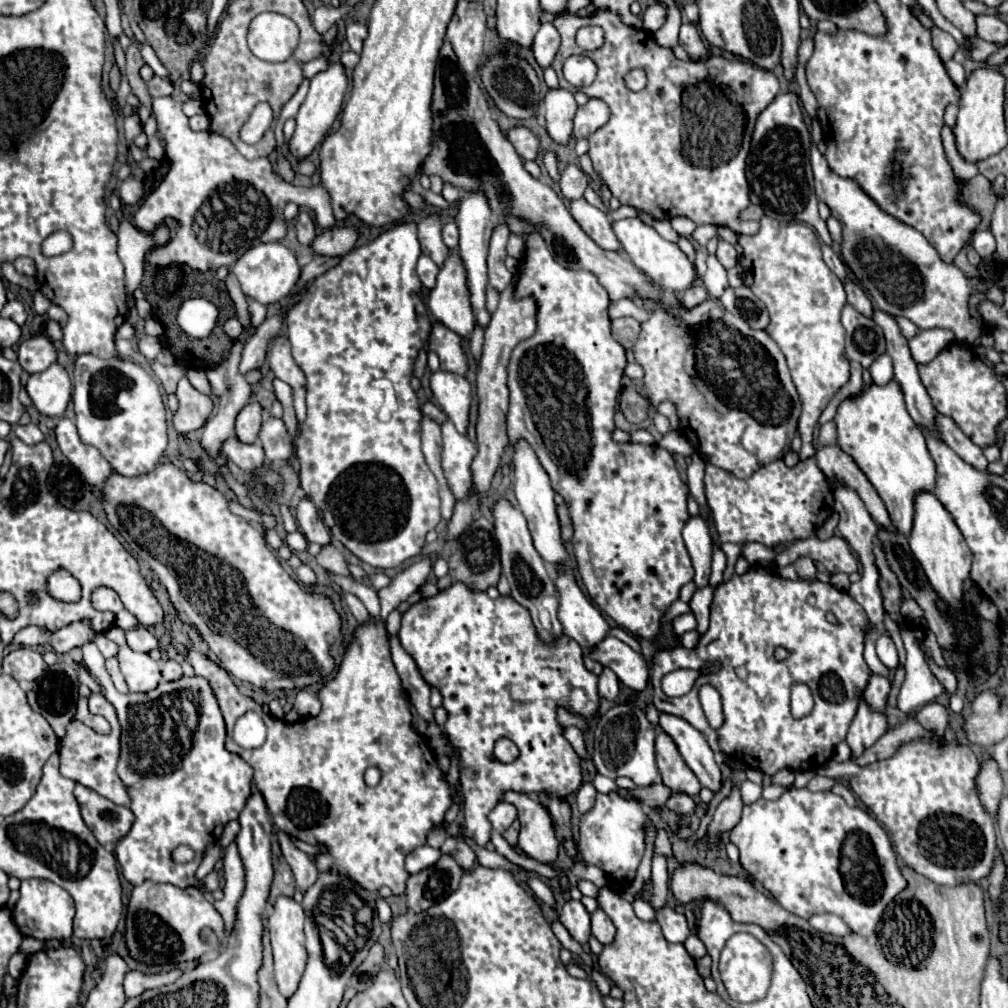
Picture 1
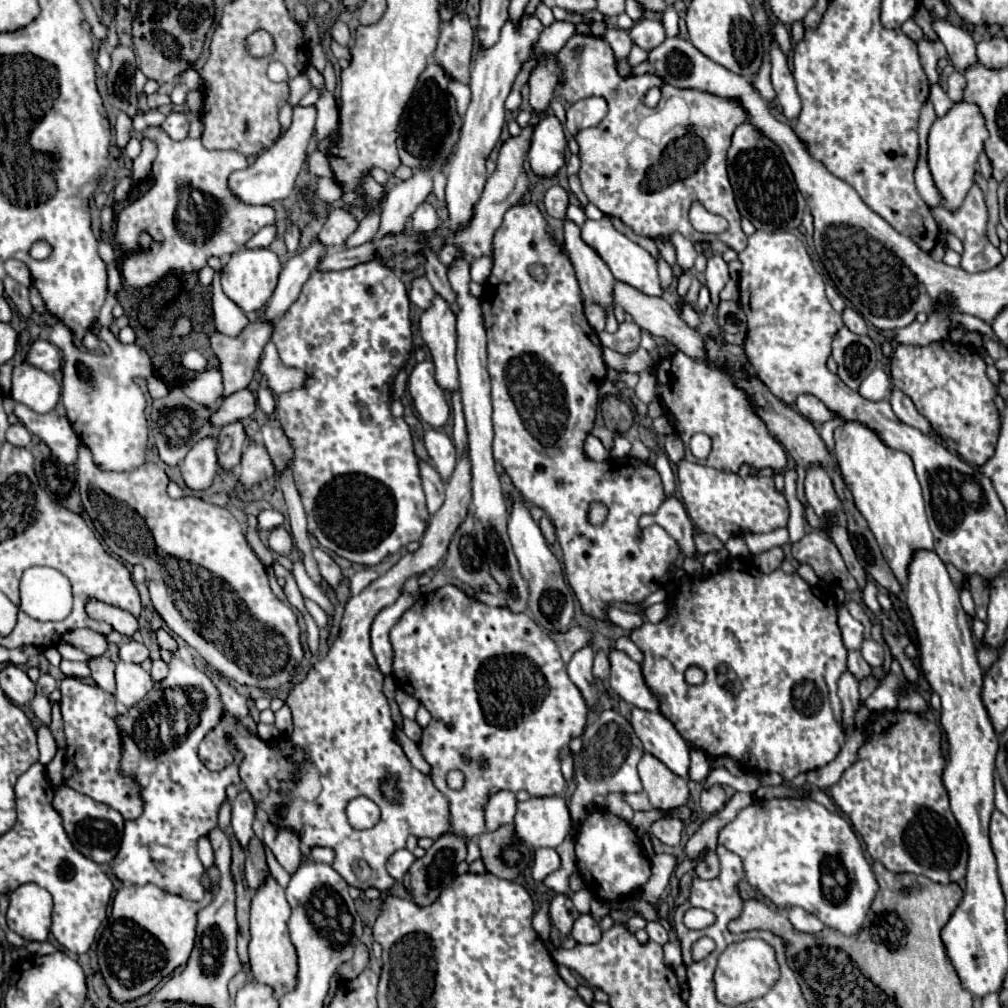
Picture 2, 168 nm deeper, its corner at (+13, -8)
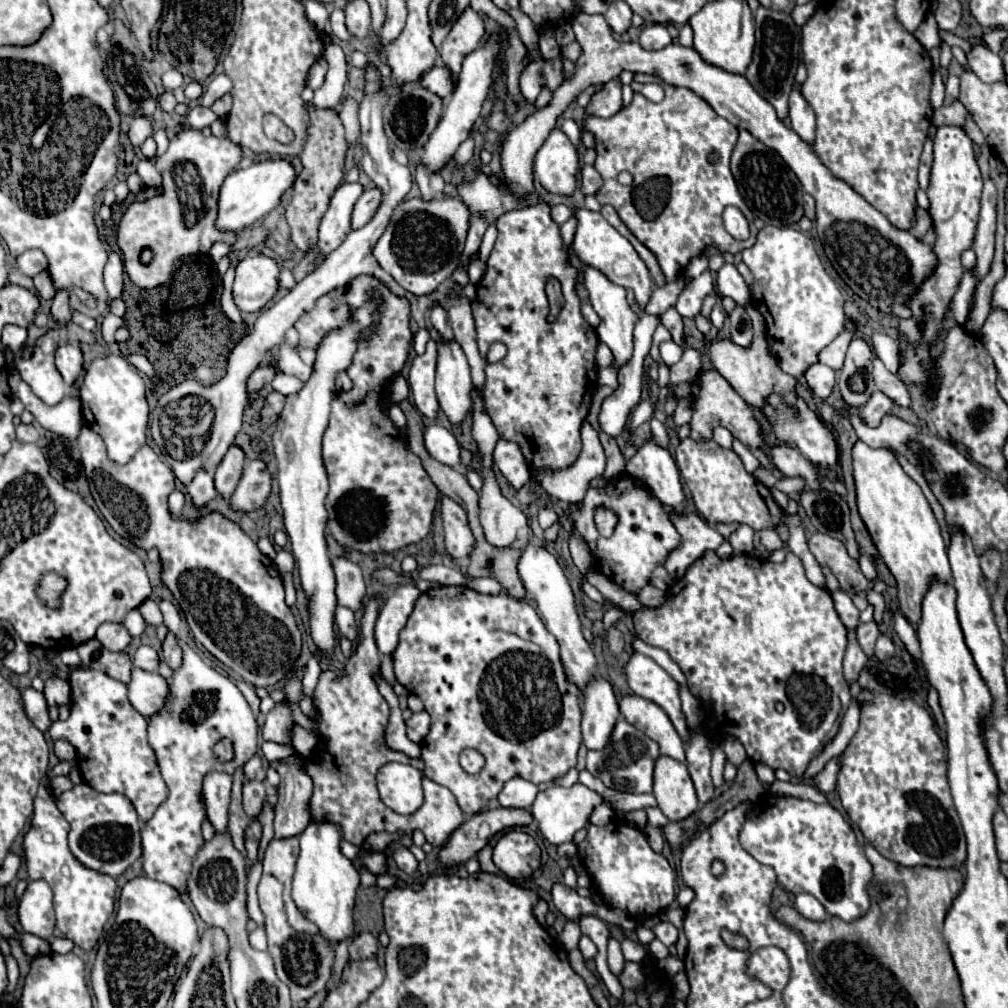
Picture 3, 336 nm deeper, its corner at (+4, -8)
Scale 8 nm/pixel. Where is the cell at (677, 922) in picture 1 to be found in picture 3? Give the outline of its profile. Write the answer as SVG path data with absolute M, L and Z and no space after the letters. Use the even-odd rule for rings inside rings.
M660 922L660 924L656 924L656 926L652 928L652 932L654 932L656 938L658 938L662 944L666 944L666 946L672 946L672 944L676 942L676 938L678 938L678 930L676 930L670 922Z

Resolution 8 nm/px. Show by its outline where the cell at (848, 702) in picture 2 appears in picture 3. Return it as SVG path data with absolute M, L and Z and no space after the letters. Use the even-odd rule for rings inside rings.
M848 630L848 650L846 650L846 656L844 656L844 678L846 678L848 684L858 682L860 672L862 672L866 662L868 662L868 658L860 650L854 630Z

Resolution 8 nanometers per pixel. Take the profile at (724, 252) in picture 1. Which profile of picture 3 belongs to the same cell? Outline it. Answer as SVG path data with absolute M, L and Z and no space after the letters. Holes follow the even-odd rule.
M724 264L716 274L716 288L722 296L730 296L740 304L742 308L748 308L750 304L750 290L740 272L734 264Z

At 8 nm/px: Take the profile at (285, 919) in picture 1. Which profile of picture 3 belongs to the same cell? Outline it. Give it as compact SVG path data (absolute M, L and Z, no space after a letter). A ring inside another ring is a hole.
M298 838L272 840L264 852L264 872L257 887L260 909L264 914L264 928L268 936L268 952L274 960L278 978L290 988L292 1000L308 1000L320 992L328 978L334 960L334 950L318 936L318 928L306 920L292 900L292 876L298 860Z

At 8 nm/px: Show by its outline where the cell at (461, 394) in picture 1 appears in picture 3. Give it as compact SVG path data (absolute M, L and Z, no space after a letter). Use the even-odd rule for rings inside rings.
M430 340L426 352L412 360L408 376L408 384L412 384L414 404L428 420L434 420L440 412L440 404L436 400L434 390L434 370L436 370L436 342Z

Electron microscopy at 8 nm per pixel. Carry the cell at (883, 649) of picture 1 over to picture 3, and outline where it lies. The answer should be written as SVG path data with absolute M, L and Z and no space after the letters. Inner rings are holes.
M878 636L878 640L876 640L876 658L878 660L888 660L888 658L892 658L894 656L894 644L892 644L892 640L888 638L888 636Z

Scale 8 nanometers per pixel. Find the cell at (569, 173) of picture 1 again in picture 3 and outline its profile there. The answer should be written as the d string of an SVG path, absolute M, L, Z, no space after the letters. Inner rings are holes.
M558 204L552 208L552 220L558 224L564 224L570 216L572 216L572 208L568 208L566 204Z

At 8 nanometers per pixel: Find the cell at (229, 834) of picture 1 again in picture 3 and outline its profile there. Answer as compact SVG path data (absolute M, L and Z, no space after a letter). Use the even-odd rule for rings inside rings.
M255 754L246 764L243 766L243 772L245 780L252 780L256 777L256 774L262 767L262 759L258 757L259 754Z

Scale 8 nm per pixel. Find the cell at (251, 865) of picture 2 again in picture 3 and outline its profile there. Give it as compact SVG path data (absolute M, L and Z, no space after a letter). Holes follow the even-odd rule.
M252 820L248 830L246 830L246 850L248 850L248 860L256 864L258 860L258 844L262 838L262 826L258 820Z

